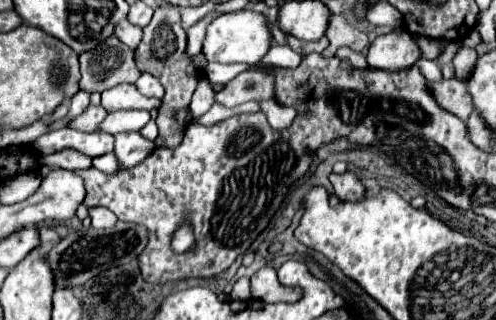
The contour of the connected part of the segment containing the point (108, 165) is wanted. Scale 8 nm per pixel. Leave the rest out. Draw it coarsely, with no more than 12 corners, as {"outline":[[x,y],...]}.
{"outline":[[115,153],[93,159],[93,167],[103,173],[119,173]]}

